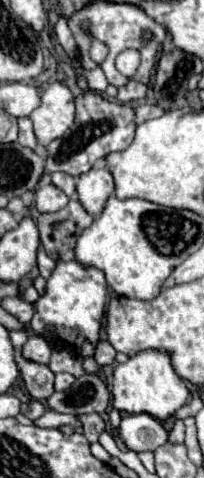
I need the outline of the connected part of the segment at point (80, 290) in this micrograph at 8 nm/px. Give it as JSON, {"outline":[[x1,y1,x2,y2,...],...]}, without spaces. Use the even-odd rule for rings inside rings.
{"outline":[[58,262,50,280,46,282,46,294,38,298,34,304,34,318,30,322,30,328,36,334,44,334,44,328,52,324,56,328,56,336,62,344,68,344,72,350,80,350,80,344,84,340,90,340,92,344,98,342,98,332,104,316,106,306,106,294,108,284,102,270,96,270,92,266,80,266,80,262]]}

